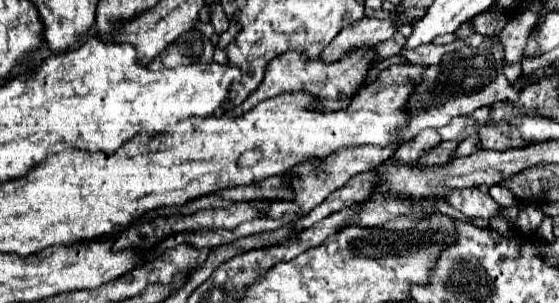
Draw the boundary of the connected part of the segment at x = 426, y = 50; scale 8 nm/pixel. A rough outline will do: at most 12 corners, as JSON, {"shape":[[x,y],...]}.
{"shape":[[453,41],[447,46],[425,44],[419,50],[403,52],[411,64],[431,66],[437,64],[443,54],[458,51]]}

